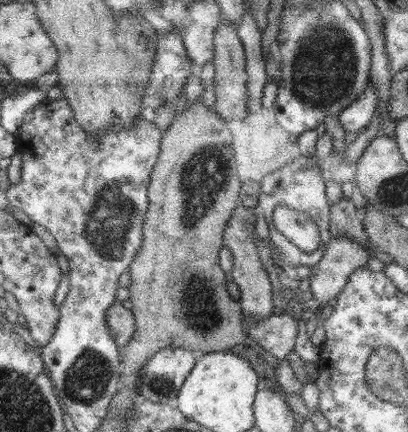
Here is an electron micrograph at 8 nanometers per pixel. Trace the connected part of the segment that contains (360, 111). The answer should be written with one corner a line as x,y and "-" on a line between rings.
370,83
363,89
363,95
348,105
347,109
339,111
337,119
344,133
359,133
370,123
373,110
378,108
377,95

